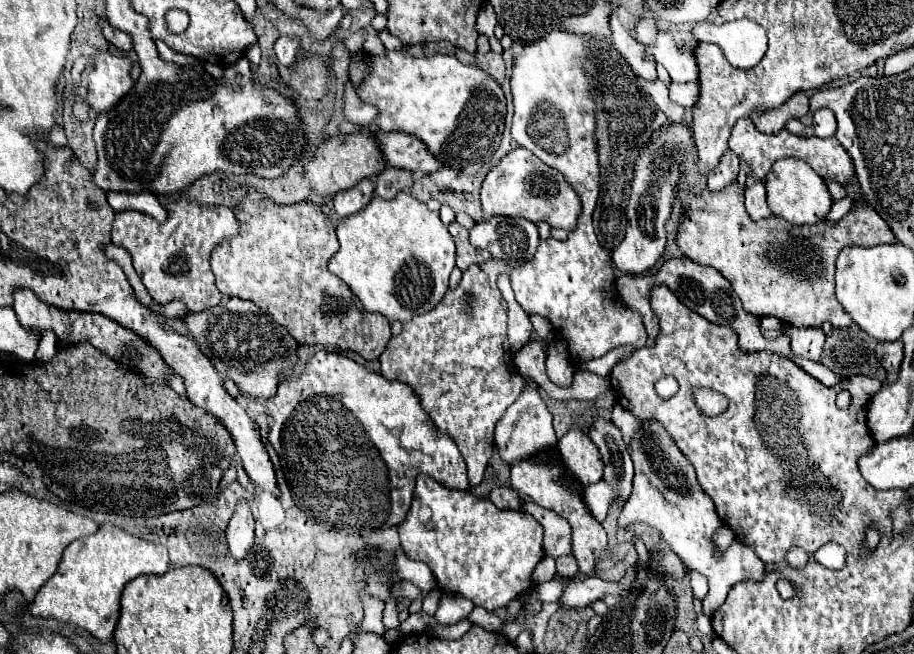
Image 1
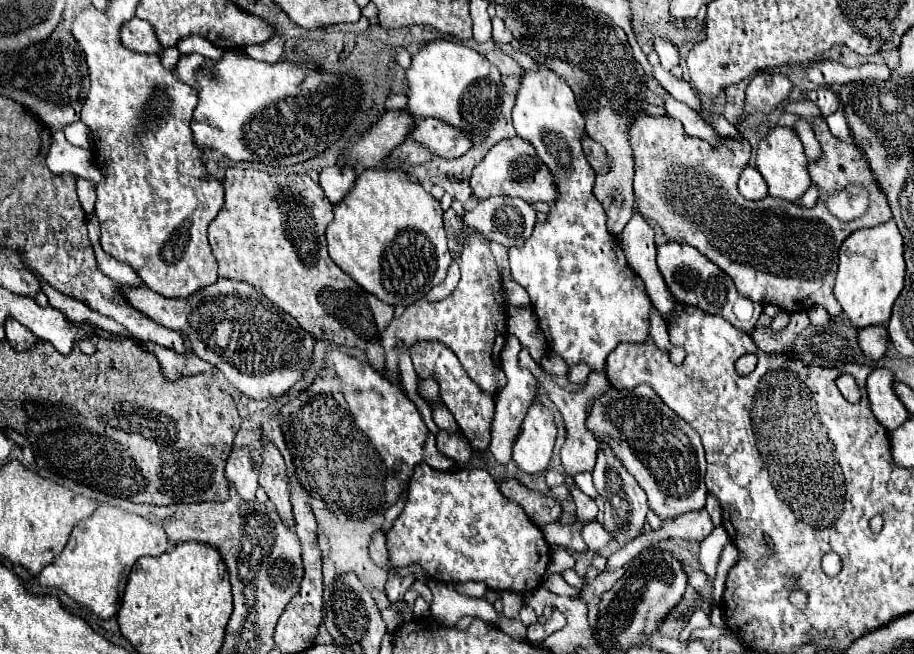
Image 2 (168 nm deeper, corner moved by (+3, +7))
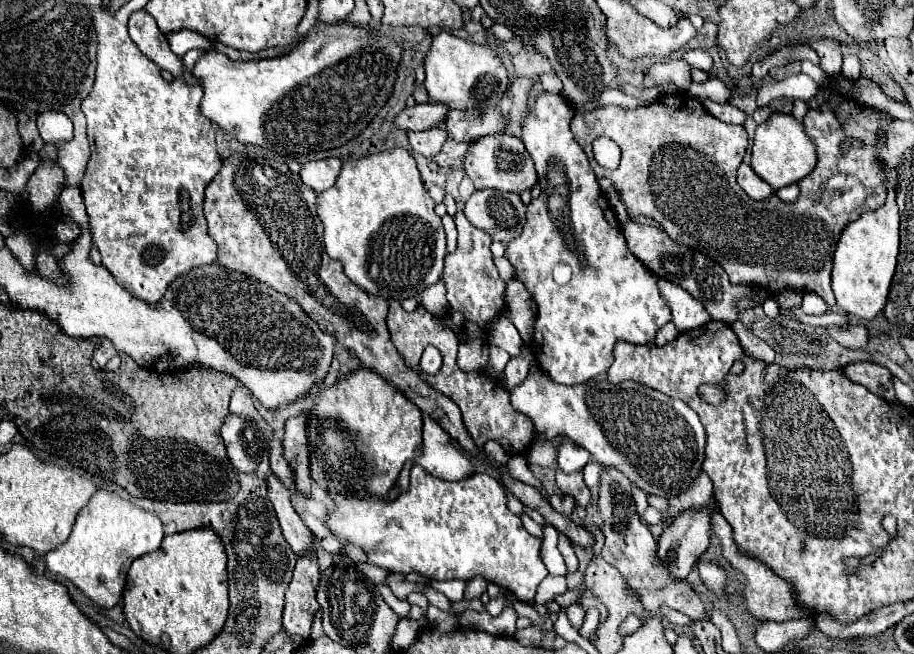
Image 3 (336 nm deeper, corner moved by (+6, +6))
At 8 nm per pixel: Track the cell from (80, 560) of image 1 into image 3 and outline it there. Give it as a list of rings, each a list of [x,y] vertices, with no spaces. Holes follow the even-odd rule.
[[[98,490],[76,518],[70,538],[44,556],[46,568],[70,580],[96,606],[112,608],[120,602],[130,564],[144,554],[156,552],[164,540],[164,526],[156,514],[122,500],[118,494]]]

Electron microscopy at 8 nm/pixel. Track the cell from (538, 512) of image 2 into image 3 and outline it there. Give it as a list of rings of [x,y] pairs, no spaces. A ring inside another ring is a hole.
[[[548,496],[552,508],[564,516],[570,516],[574,510],[574,500],[570,496]]]

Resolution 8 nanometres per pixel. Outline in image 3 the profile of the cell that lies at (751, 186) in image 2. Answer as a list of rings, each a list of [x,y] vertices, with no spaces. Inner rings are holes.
[[[742,164],[738,168],[738,184],[752,200],[764,200],[772,194],[772,188],[760,180],[760,176],[748,164]]]

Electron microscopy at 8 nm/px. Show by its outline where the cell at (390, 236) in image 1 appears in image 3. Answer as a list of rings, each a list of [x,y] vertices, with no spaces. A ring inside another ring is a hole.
[[[392,148],[392,150],[380,152],[380,154],[372,154],[372,156],[348,158],[348,160],[344,160],[344,166],[342,166],[342,172],[340,172],[336,184],[334,184],[332,188],[328,188],[326,192],[318,194],[318,216],[320,216],[322,224],[324,224],[324,244],[326,244],[326,252],[330,254],[332,260],[342,262],[346,276],[348,276],[352,282],[356,282],[362,290],[366,290],[368,294],[374,294],[374,296],[380,296],[380,298],[386,298],[386,300],[412,298],[412,296],[424,292],[428,286],[432,286],[432,284],[436,284],[436,282],[440,280],[440,272],[444,270],[444,258],[446,258],[446,254],[448,254],[442,220],[440,220],[440,216],[434,212],[434,206],[436,206],[436,204],[434,204],[434,200],[430,198],[430,194],[424,190],[422,180],[420,180],[420,172],[418,172],[416,162],[414,162],[414,158],[410,156],[408,150],[404,150],[404,148]]]

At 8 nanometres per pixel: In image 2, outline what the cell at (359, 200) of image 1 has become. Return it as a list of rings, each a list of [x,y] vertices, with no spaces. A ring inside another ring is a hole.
[[[335,163],[335,165],[325,167],[325,169],[319,173],[319,185],[321,185],[321,189],[325,191],[325,195],[329,197],[329,201],[335,205],[335,203],[339,203],[339,199],[343,199],[343,195],[351,189],[351,185],[355,183],[355,177],[357,177],[357,175],[355,175],[353,167]]]

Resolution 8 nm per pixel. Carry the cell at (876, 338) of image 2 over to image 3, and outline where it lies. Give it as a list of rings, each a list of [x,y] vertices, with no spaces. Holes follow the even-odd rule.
[[[862,324],[838,328],[830,334],[836,342],[840,342],[844,348],[850,348],[850,350],[862,350],[868,346],[868,328]]]

